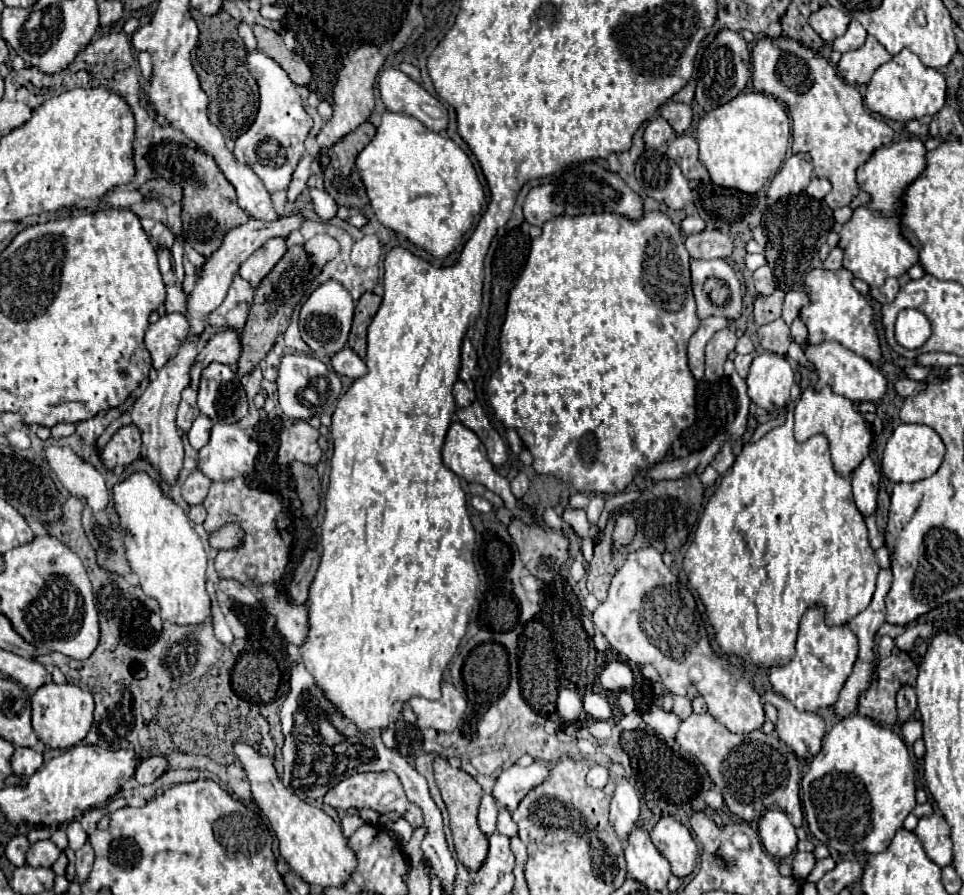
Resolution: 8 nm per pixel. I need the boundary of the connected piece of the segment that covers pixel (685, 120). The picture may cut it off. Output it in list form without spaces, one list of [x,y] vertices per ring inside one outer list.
[[[665,102],[659,110],[659,114],[671,124],[671,128],[677,132],[677,134],[683,134],[689,126],[691,126],[691,120],[693,120],[693,110],[689,104],[683,104],[683,102]]]

